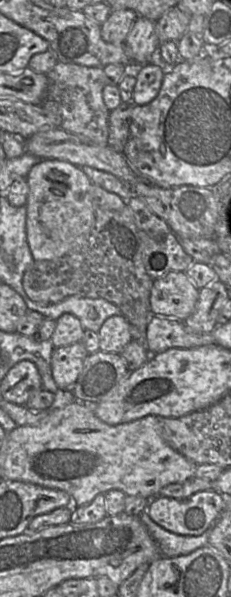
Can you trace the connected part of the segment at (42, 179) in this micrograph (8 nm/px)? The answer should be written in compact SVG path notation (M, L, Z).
M42 159L25 177L29 191L26 202L26 237L34 261L54 260L85 244L94 224L93 184L81 167L58 159Z

